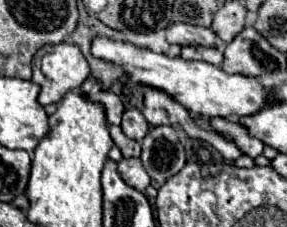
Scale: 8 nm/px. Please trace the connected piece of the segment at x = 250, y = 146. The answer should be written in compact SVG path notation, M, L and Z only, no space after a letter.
M211 118L213 128L217 128L219 132L229 134L227 140L233 140L247 156L255 158L263 152L265 144L261 140L255 140L255 136L247 136L247 132L243 132L243 128L239 128L239 124L235 124L235 120L225 120L225 118Z

